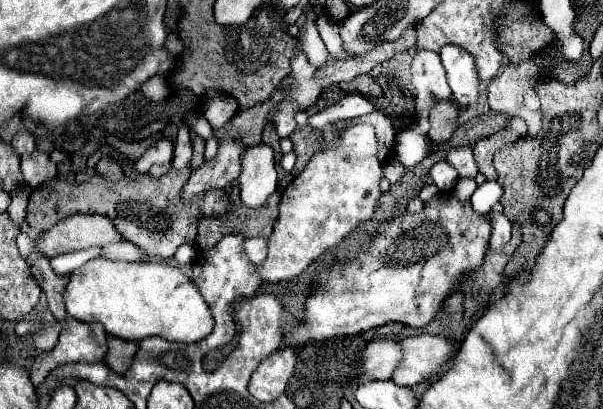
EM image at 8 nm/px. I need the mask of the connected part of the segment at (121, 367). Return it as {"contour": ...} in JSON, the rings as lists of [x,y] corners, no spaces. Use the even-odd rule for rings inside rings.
{"contour":[[[107,337],[107,355],[105,355],[105,365],[109,365],[115,373],[125,373],[133,361],[133,355],[137,351],[137,343]]]}

